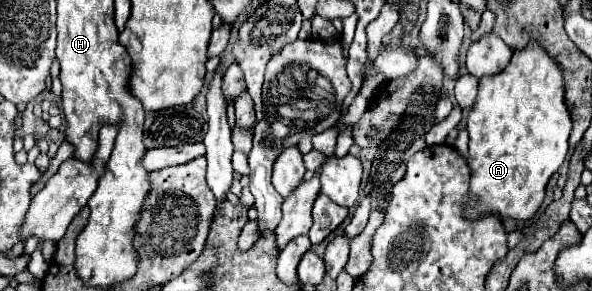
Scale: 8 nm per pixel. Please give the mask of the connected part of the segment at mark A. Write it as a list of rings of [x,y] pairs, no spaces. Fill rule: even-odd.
[[[539,42],[515,50],[507,68],[499,74],[481,78],[479,98],[467,120],[467,164],[471,168],[467,218],[491,212],[517,220],[531,218],[545,198],[549,178],[565,162],[571,130],[573,122],[565,104],[563,68]]]

